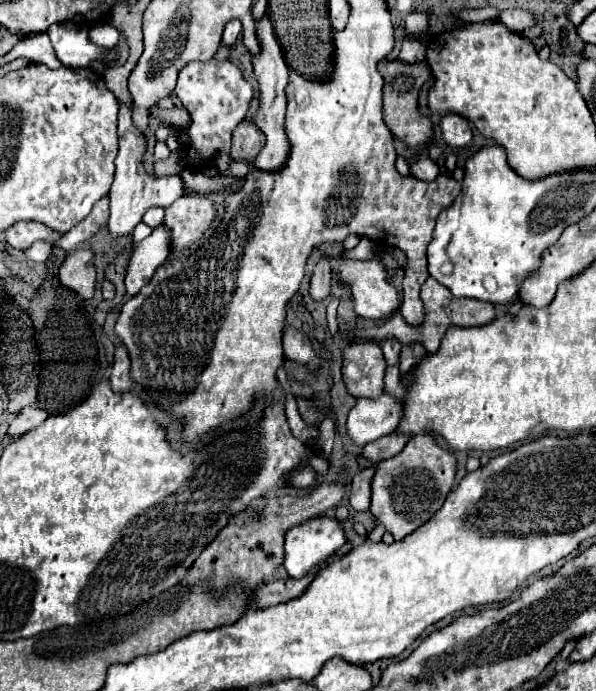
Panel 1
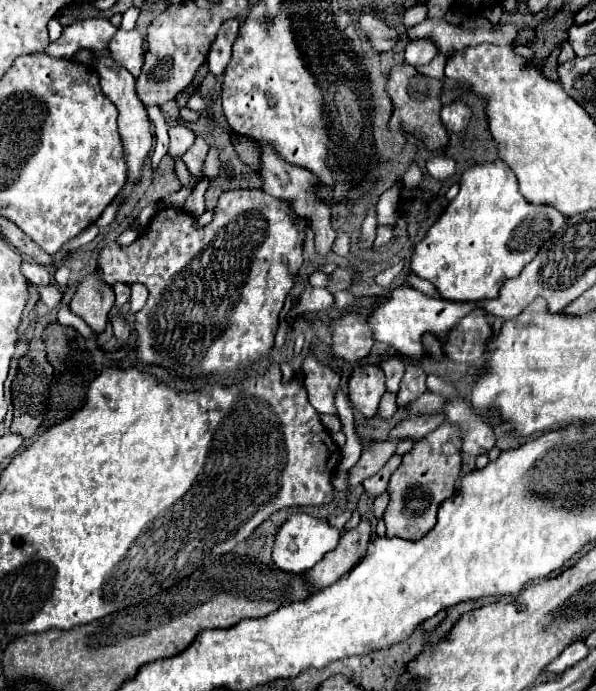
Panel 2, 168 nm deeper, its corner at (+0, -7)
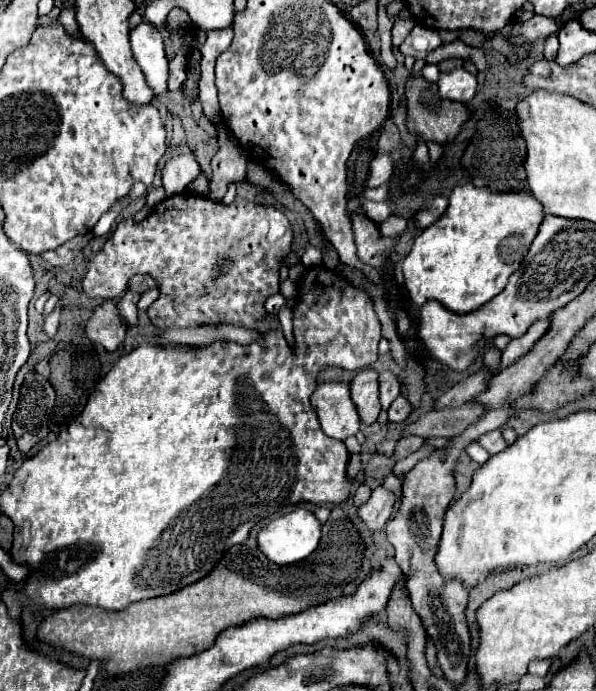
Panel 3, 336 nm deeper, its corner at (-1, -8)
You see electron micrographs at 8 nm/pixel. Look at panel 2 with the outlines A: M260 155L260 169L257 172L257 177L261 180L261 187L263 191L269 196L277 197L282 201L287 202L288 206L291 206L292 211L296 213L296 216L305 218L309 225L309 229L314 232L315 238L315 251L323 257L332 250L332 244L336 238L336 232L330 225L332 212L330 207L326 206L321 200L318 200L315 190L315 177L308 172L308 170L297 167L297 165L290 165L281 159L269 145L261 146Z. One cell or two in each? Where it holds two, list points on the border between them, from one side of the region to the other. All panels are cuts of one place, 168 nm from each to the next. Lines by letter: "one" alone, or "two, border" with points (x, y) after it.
A: one

